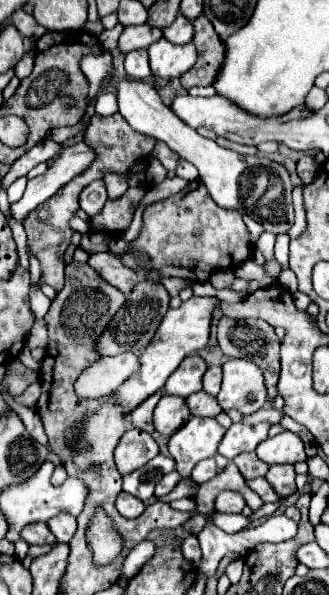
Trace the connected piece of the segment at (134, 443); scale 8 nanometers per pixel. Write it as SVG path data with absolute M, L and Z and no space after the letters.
M129 429L115 449L115 465L121 475L129 475L147 465L157 453L159 447L149 433Z

